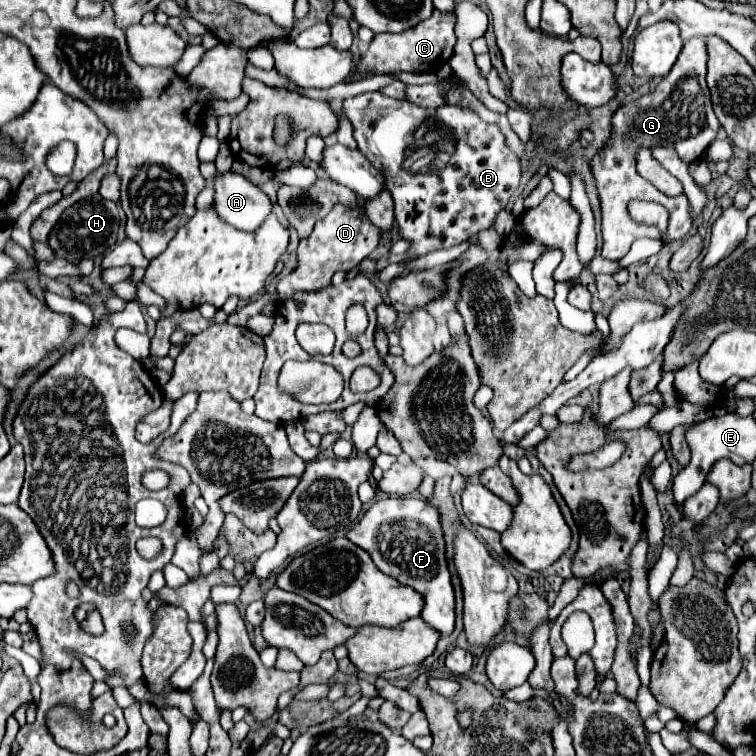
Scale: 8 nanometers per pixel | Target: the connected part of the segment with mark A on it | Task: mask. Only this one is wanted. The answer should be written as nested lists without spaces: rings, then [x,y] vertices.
[[[236,172],[216,174],[212,178],[214,210],[230,226],[252,232],[272,212],[270,198],[248,178]]]

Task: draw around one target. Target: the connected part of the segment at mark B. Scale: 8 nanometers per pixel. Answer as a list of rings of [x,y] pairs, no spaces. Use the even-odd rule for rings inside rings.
[[[368,92],[368,94],[360,94],[360,96],[354,96],[354,98],[346,98],[344,100],[344,112],[348,116],[348,120],[352,122],[352,128],[354,128],[354,140],[358,142],[358,150],[366,156],[366,160],[378,170],[382,172],[384,176],[384,182],[386,182],[386,188],[390,190],[392,198],[394,198],[394,218],[396,218],[396,232],[400,238],[408,240],[410,242],[410,248],[406,252],[406,256],[410,260],[414,258],[420,258],[420,256],[426,256],[428,252],[432,250],[440,250],[440,248],[452,248],[464,240],[472,240],[478,232],[482,230],[488,230],[494,226],[496,222],[496,216],[500,210],[506,208],[510,196],[518,190],[520,186],[520,178],[522,178],[522,164],[520,164],[520,158],[508,148],[506,144],[506,138],[502,134],[502,130],[496,126],[496,124],[488,124],[488,122],[482,122],[474,112],[470,112],[468,108],[462,108],[462,106],[452,106],[452,104],[444,104],[440,108],[420,108],[408,100],[396,100],[396,98],[388,98],[380,92]]]

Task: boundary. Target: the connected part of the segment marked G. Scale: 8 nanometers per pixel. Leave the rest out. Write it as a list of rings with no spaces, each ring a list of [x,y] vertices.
[[[688,40],[664,80],[654,88],[654,92],[636,98],[620,106],[612,116],[610,138],[604,148],[594,154],[592,170],[596,176],[600,208],[602,208],[602,248],[601,255],[608,260],[620,260],[626,256],[628,248],[638,238],[658,238],[660,232],[656,226],[638,224],[628,212],[630,200],[646,200],[662,204],[670,212],[670,240],[682,240],[692,230],[690,206],[685,194],[668,197],[662,194],[650,182],[636,174],[636,148],[656,148],[670,146],[682,160],[700,160],[706,148],[718,134],[720,124],[716,126],[716,116],[712,112],[710,92],[706,88],[706,48],[704,40]]]

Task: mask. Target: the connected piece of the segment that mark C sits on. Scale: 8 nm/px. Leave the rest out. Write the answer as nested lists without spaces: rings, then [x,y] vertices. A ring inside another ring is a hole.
[[[434,10],[428,20],[416,24],[408,32],[400,34],[376,34],[368,46],[368,50],[360,56],[360,64],[356,76],[364,76],[368,72],[374,74],[390,74],[390,72],[438,72],[452,56],[456,44],[454,36],[454,14]]]

